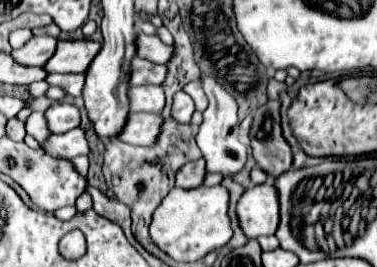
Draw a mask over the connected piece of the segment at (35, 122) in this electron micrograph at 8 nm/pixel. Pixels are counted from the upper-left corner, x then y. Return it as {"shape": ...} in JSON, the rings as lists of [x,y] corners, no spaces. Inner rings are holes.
{"shape":[[[34,111],[34,113],[28,117],[28,121],[26,121],[26,131],[28,131],[28,135],[32,135],[40,145],[44,145],[46,139],[50,137],[50,129],[48,129],[48,123],[46,123],[46,115]]]}

